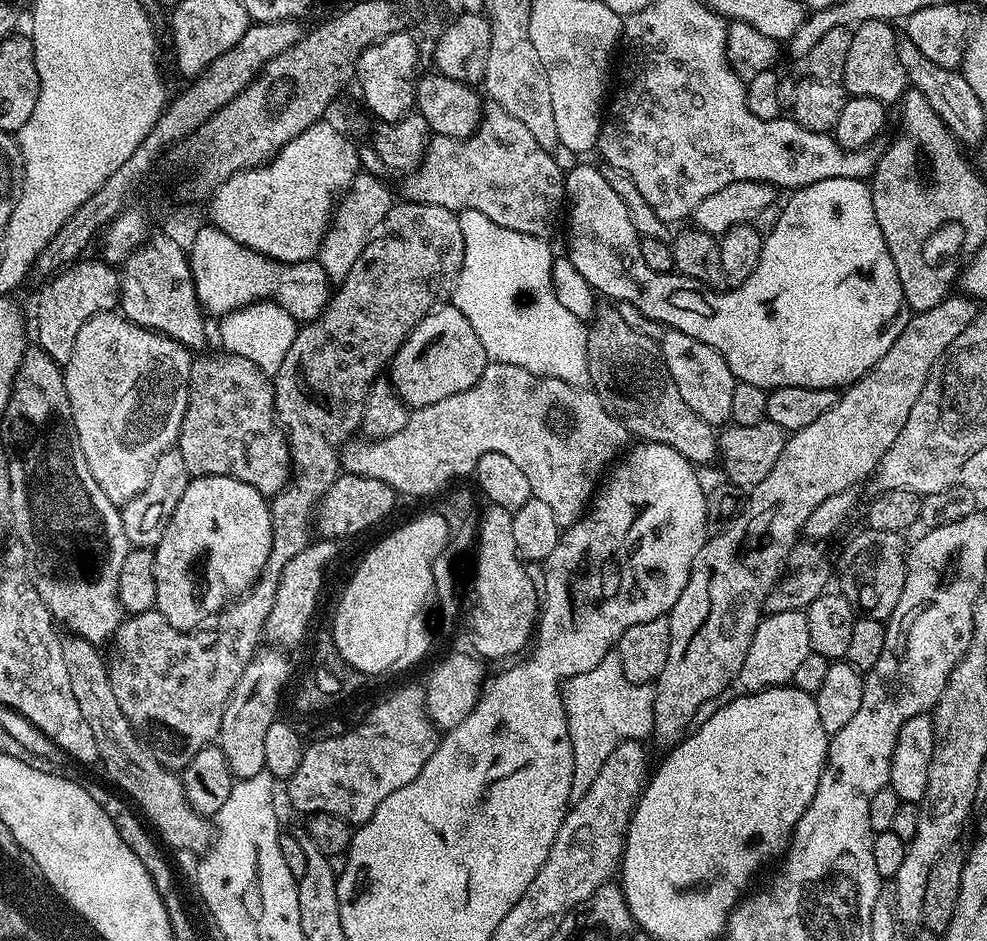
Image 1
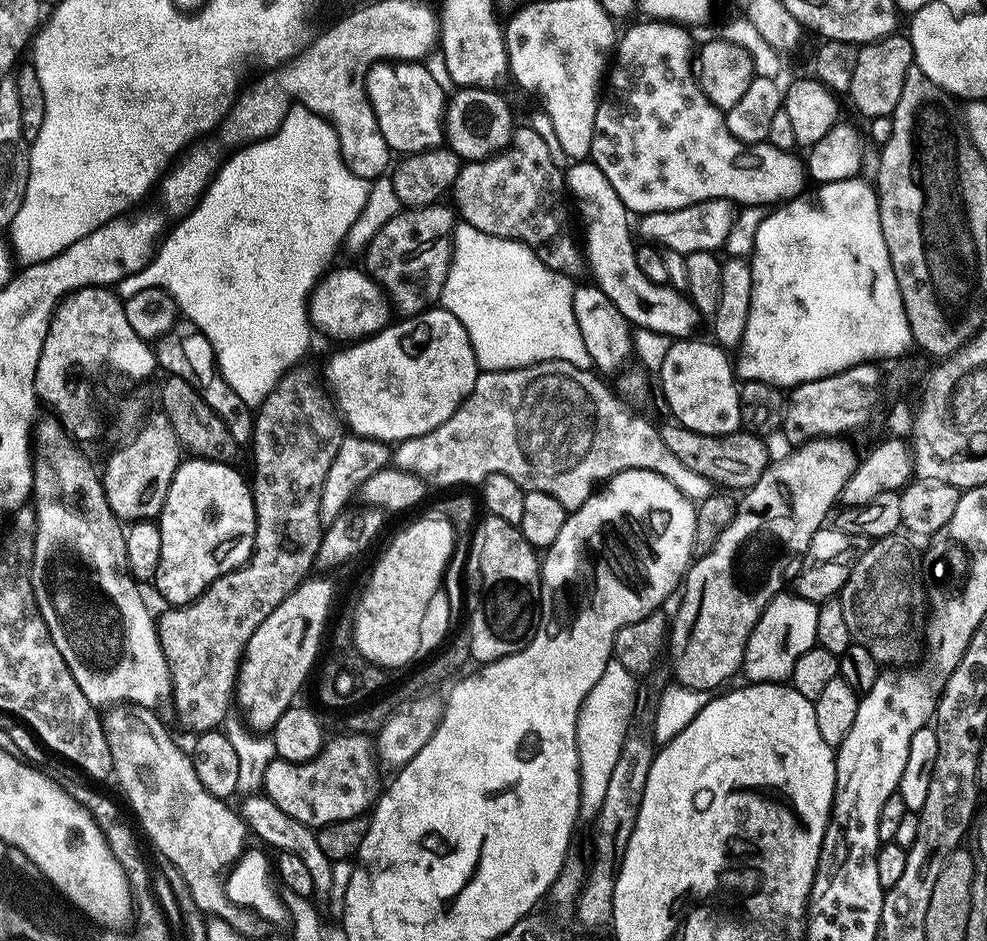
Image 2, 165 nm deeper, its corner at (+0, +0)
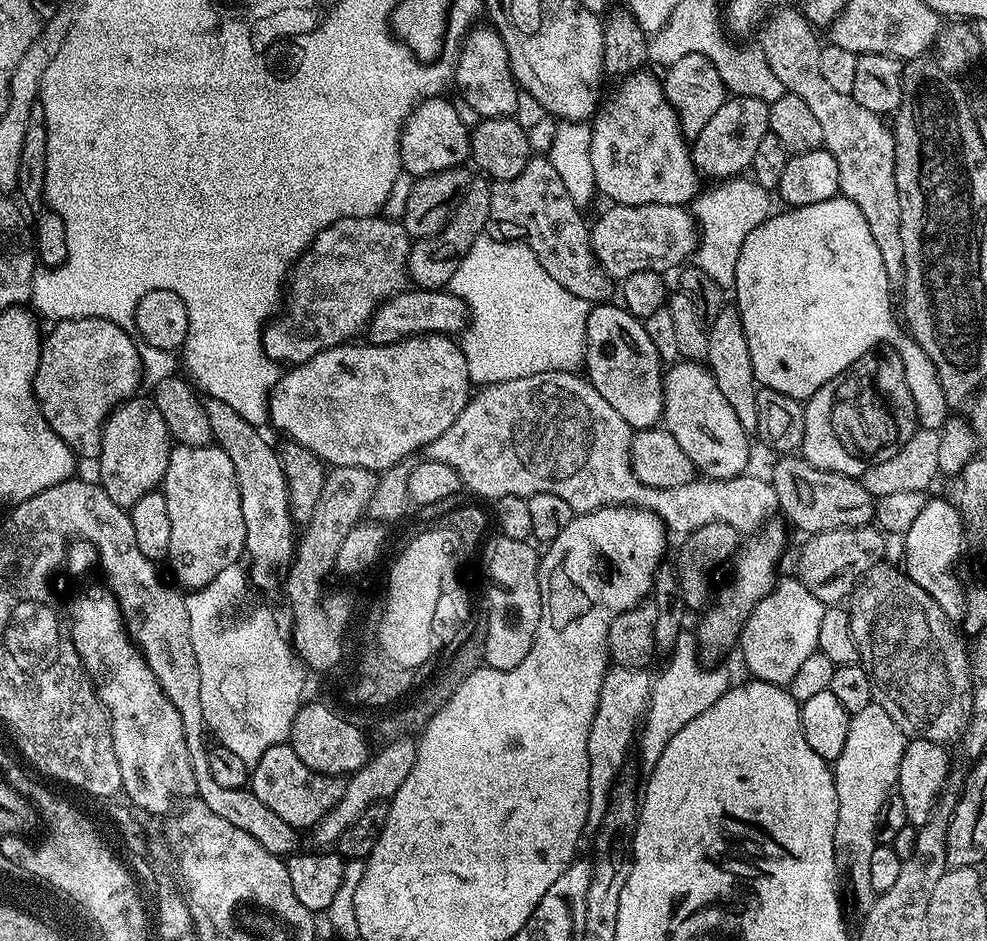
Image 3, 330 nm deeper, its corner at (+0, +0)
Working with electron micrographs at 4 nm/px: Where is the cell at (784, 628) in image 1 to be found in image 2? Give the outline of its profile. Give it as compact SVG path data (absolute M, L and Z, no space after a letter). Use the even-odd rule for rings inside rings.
M781 594L779 596L775 596L773 600L770 601L764 608L764 613L762 614L762 618L758 618L758 622L754 626L754 630L750 634L750 638L746 642L746 654L744 655L744 663L742 665L743 675L748 675L747 679L751 681L753 684L778 684L784 681L787 681L789 677L792 675L792 671L794 670L794 662L798 662L798 658L802 658L802 654L806 654L806 650L810 650L811 648L817 647L816 643L816 631L818 630L818 607L813 601L807 600L806 598L802 598L801 596L797 596L795 594Z

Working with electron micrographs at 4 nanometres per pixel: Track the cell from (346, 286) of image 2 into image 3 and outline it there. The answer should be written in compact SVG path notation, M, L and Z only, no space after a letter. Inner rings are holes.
M410 288L389 297L377 308L366 329L366 340L369 344L386 345L412 335L453 335L464 330L468 317L465 303L452 292Z

